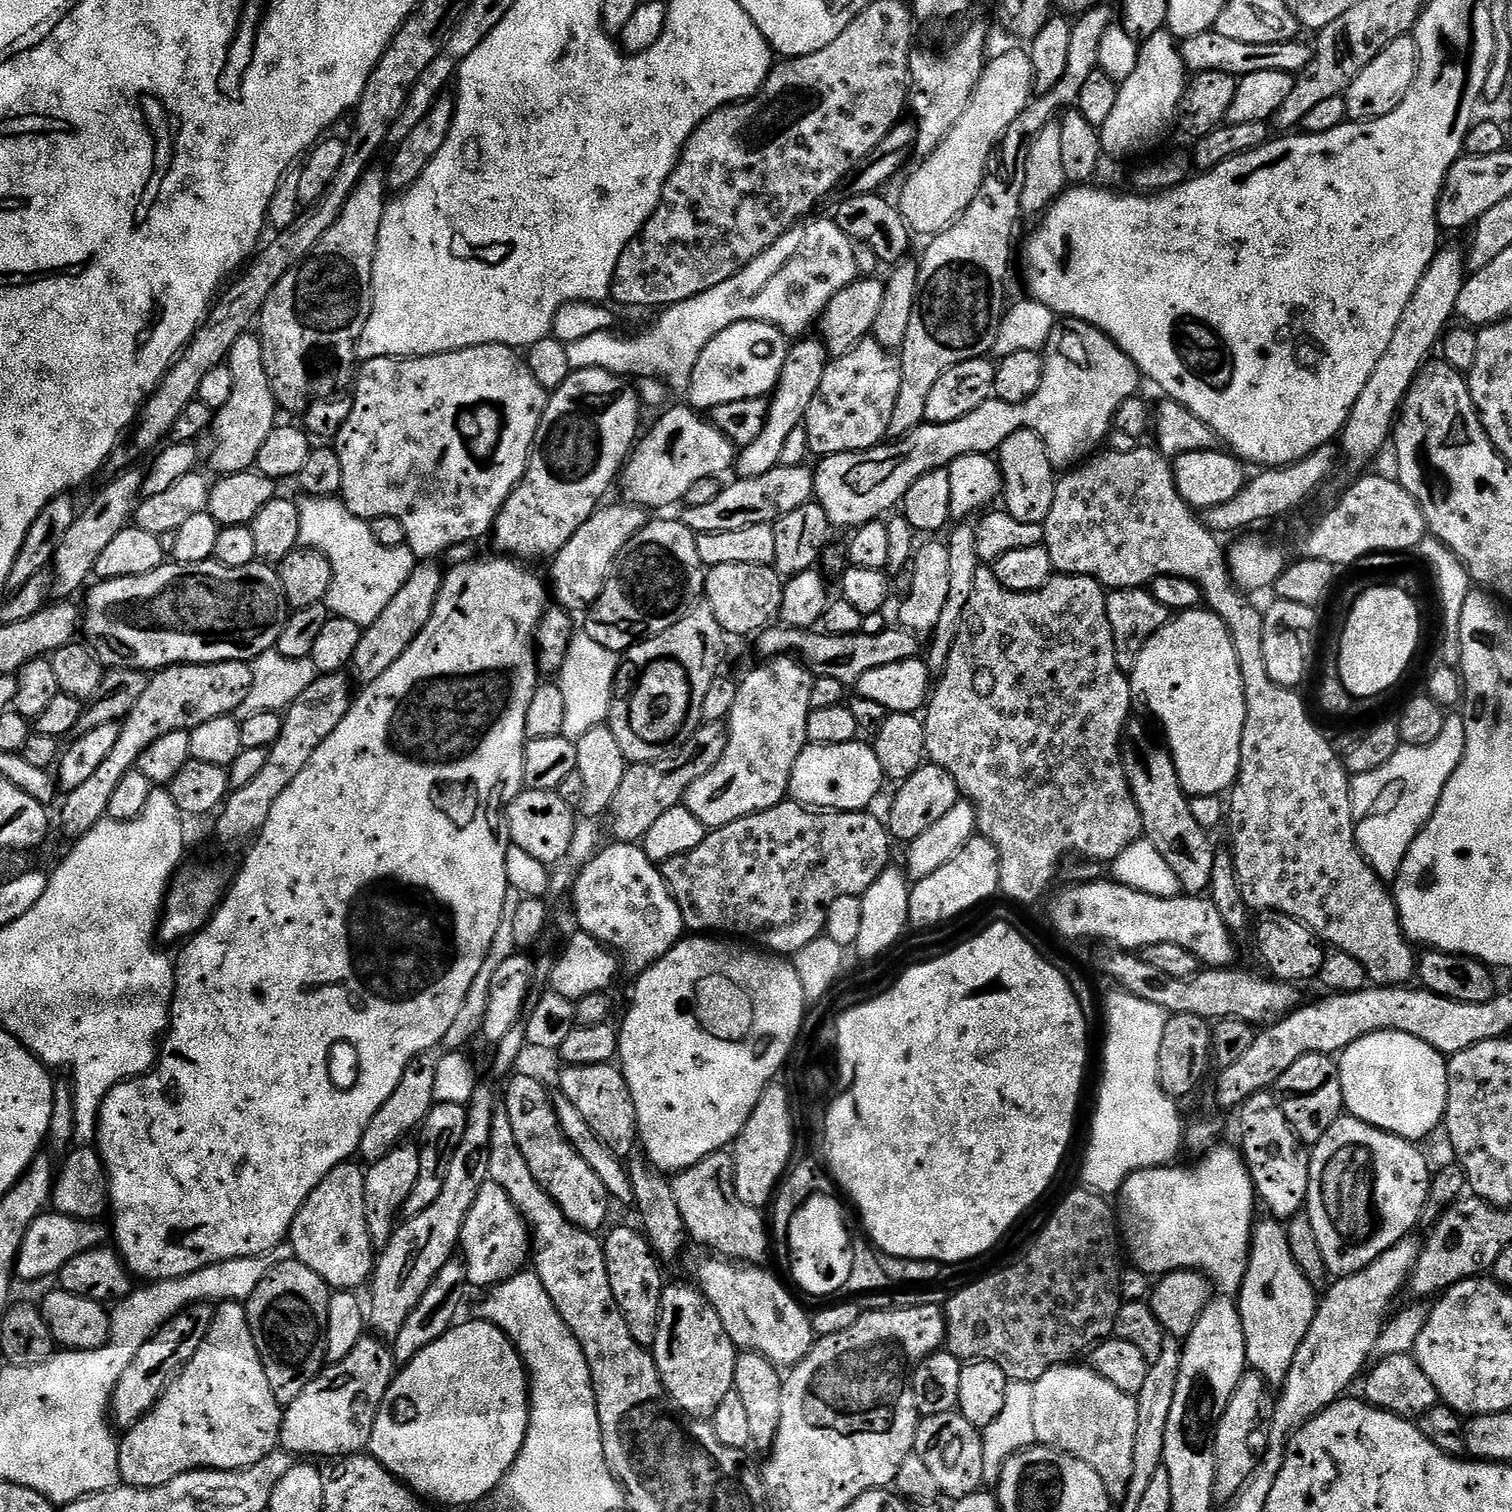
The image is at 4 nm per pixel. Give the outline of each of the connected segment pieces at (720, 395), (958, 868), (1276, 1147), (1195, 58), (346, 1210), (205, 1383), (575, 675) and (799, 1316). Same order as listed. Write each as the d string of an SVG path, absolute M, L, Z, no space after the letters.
M743 320L731 324L701 350L700 357L696 359L692 381L686 390L687 403L697 410L711 410L718 406L726 406L726 402L742 402L742 398L768 396L780 380L789 347L784 333L773 324L764 324L761 320Z
M977 834L968 841L968 845L964 849L958 854L954 854L954 858L950 858L950 862L946 862L946 866L938 866L938 870L934 870L934 874L926 874L926 878L917 880L911 885L908 923L913 929L915 927L924 928L920 930L939 929L941 926L955 921L952 920L955 916L960 916L963 912L978 907L983 900L988 900L992 895L997 895L999 892L1000 859L998 858L998 850L994 850L994 846L986 837Z
M1271 1091L1259 1092L1250 1097L1238 1109L1240 1115L1239 1151L1244 1158L1244 1165L1252 1176L1252 1185L1256 1188L1257 1197L1269 1208L1271 1215L1281 1222L1287 1222L1299 1212L1305 1211L1308 1203L1310 1186L1309 1149L1300 1143L1294 1134L1286 1114L1278 1106Z
M1213 30L1183 41L1178 49L1185 69L1192 74L1225 72L1237 78L1246 74L1254 74L1258 70L1282 70L1298 74L1312 61L1314 51L1311 43L1303 44L1302 40L1297 38L1273 44L1255 44L1254 42L1238 42L1234 38L1225 38L1224 35Z
M356 1162L340 1164L330 1170L330 1174L326 1174L326 1178L322 1178L322 1182L318 1182L316 1189L305 1198L292 1223L290 1243L293 1257L310 1266L310 1270L314 1270L314 1274L327 1282L332 1290L360 1290L372 1279L374 1249L366 1230L366 1206L362 1202L364 1173L365 1169L359 1168Z
M240 1302L221 1303L215 1309L202 1346L198 1346L198 1354L190 1358L188 1365L168 1385L160 1401L133 1428L123 1433L120 1440L121 1481L131 1488L153 1488L196 1468L233 1472L254 1466L266 1458L266 1454L277 1451L281 1415L282 1405L274 1398L270 1382L266 1382L266 1370L262 1370L262 1358L258 1358L254 1334L250 1334L247 1307Z
M578 630L573 633L563 662L556 678L562 683L566 698L566 722L561 735L575 742L594 726L605 723L611 715L612 690L616 680L620 658L617 653L606 650L591 638L588 632Z
M724 1258L708 1259L712 1260L704 1260L697 1266L695 1283L710 1302L710 1306L718 1310L718 1318L722 1318L722 1326L726 1326L726 1334L730 1334L737 1349L755 1352L756 1355L763 1356L771 1364L784 1370L791 1369L792 1365L806 1358L814 1343L814 1333L809 1313L807 1311L804 1313L803 1306L770 1273L763 1272L765 1270L763 1267L737 1266Z

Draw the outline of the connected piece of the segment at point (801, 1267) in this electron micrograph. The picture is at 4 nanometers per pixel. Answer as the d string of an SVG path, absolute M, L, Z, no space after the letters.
M831 1195L828 1200L816 1198L802 1212L798 1213L794 1224L792 1224L792 1238L786 1243L786 1249L788 1249L790 1258L792 1278L804 1293L816 1298L822 1298L843 1291L847 1276L854 1271L854 1263L850 1260L850 1254L846 1250L846 1237L850 1234L851 1231L846 1226L839 1199L835 1195Z

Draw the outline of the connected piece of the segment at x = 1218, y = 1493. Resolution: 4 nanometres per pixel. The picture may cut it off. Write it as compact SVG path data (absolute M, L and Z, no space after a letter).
M1245 1371L1238 1382L1222 1418L1214 1429L1214 1454L1216 1455L1216 1473L1214 1474L1213 1501L1223 1506L1233 1500L1250 1482L1254 1470L1258 1470L1260 1459L1268 1448L1268 1425L1270 1413L1274 1407L1274 1396L1268 1381L1257 1372Z

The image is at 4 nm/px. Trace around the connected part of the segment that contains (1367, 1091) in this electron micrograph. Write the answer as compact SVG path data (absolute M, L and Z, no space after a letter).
M1401 1032L1366 1034L1339 1053L1338 1063L1347 1115L1413 1142L1441 1127L1448 1097L1448 1060L1422 1038Z

